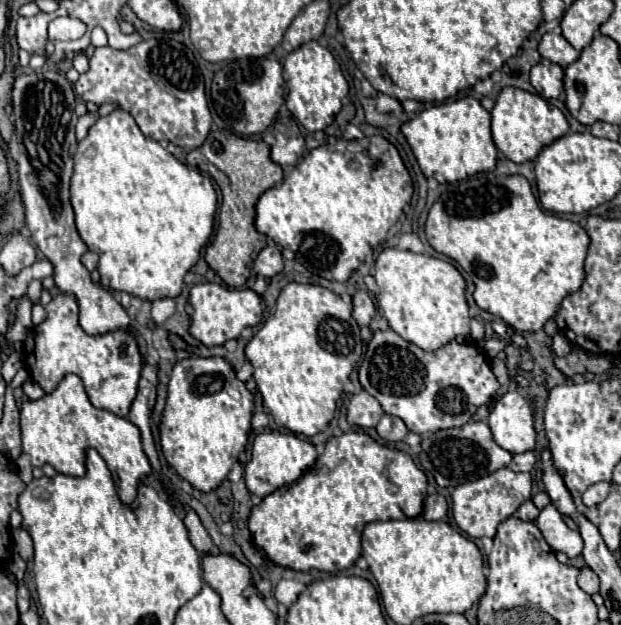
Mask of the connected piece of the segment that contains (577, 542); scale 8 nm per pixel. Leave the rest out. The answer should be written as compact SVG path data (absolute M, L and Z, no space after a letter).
M550 503L546 505L540 515L536 517L536 525L540 529L540 533L544 535L546 543L554 549L554 551L562 551L566 553L570 559L574 559L576 555L582 553L584 543L578 531L572 531L564 521L562 521L562 513Z

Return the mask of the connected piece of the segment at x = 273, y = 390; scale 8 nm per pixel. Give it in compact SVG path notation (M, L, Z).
M288 283L280 291L276 311L246 345L254 379L276 425L306 437L324 431L334 417L344 381L362 357L362 345L350 303L320 285Z

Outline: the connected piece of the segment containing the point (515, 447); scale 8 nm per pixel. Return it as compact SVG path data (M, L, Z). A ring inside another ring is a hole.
M508 391L502 395L490 417L488 417L494 441L510 451L522 453L536 447L536 429L534 429L534 403L518 391Z

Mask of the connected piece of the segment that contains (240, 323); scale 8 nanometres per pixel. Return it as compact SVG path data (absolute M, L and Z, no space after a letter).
M198 283L190 289L190 305L194 307L190 333L206 347L224 345L236 339L244 327L256 327L262 321L262 299L252 289L228 289L216 283Z

